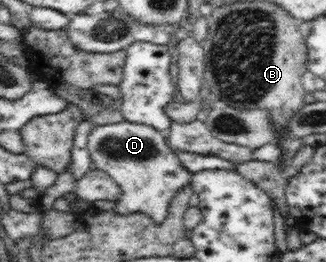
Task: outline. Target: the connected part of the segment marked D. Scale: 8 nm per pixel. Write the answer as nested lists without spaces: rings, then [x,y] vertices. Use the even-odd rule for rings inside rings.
[[[131,122],[97,125],[87,137],[87,150],[96,169],[106,171],[122,189],[122,200],[111,209],[127,215],[141,212],[159,225],[167,217],[175,193],[190,183],[192,173],[168,146],[166,138],[155,128]]]

